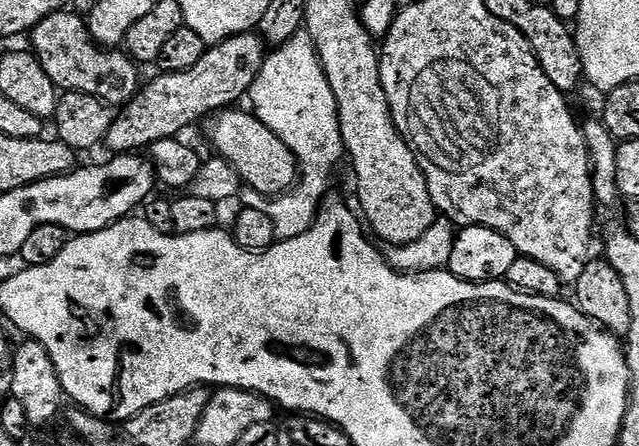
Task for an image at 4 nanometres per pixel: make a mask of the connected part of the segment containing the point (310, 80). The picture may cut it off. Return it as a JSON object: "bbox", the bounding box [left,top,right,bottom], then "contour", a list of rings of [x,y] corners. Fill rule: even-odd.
{"bbox":[240,33,344,240],"contour":[[[305,33],[292,37],[292,41],[277,48],[267,58],[256,81],[250,86],[248,103],[251,103],[253,115],[268,125],[268,129],[272,129],[272,133],[276,133],[276,137],[280,137],[280,141],[284,141],[294,154],[297,178],[291,190],[269,201],[249,189],[241,192],[240,199],[245,206],[260,209],[266,214],[275,240],[291,239],[307,231],[314,223],[318,207],[331,188],[334,166],[344,159],[336,97],[328,85],[328,77],[324,77],[316,49]]]}

